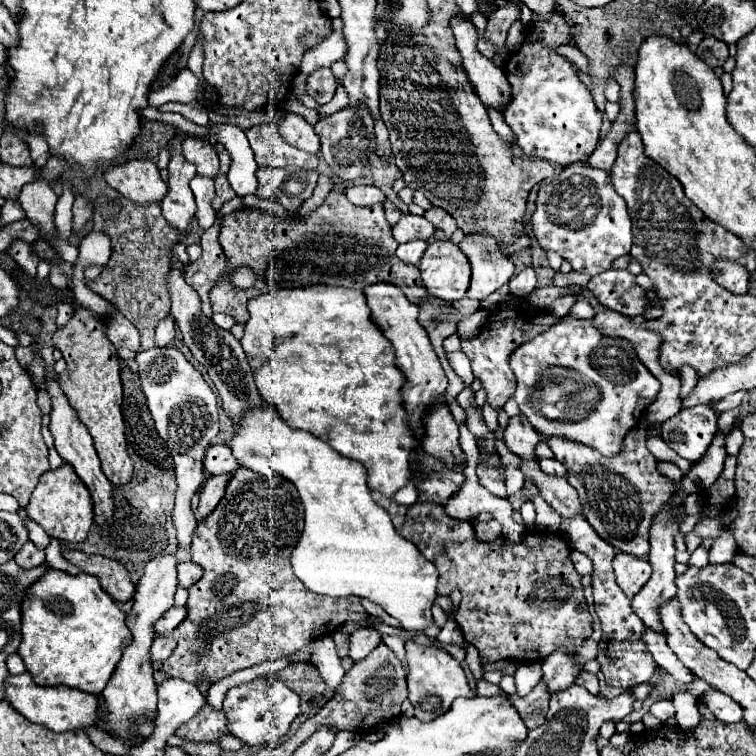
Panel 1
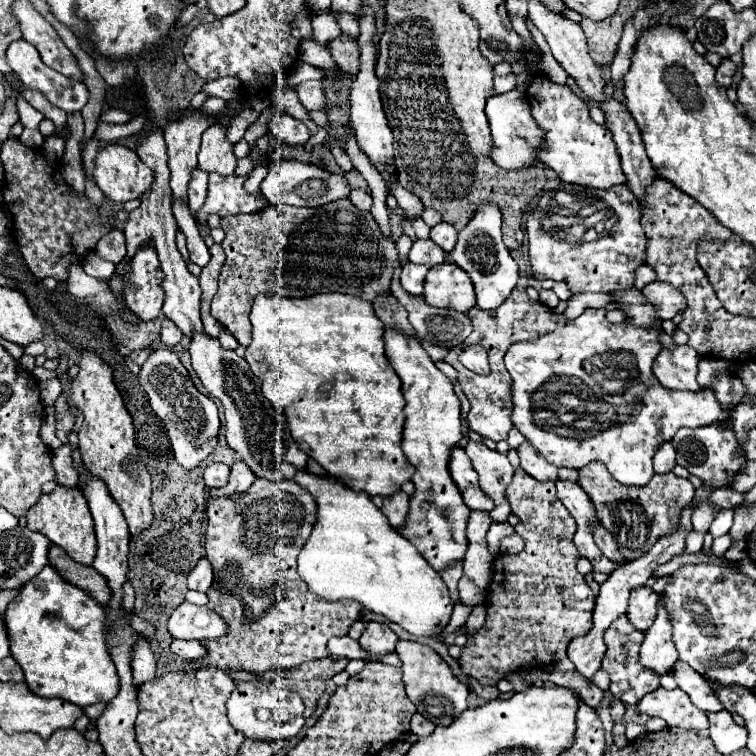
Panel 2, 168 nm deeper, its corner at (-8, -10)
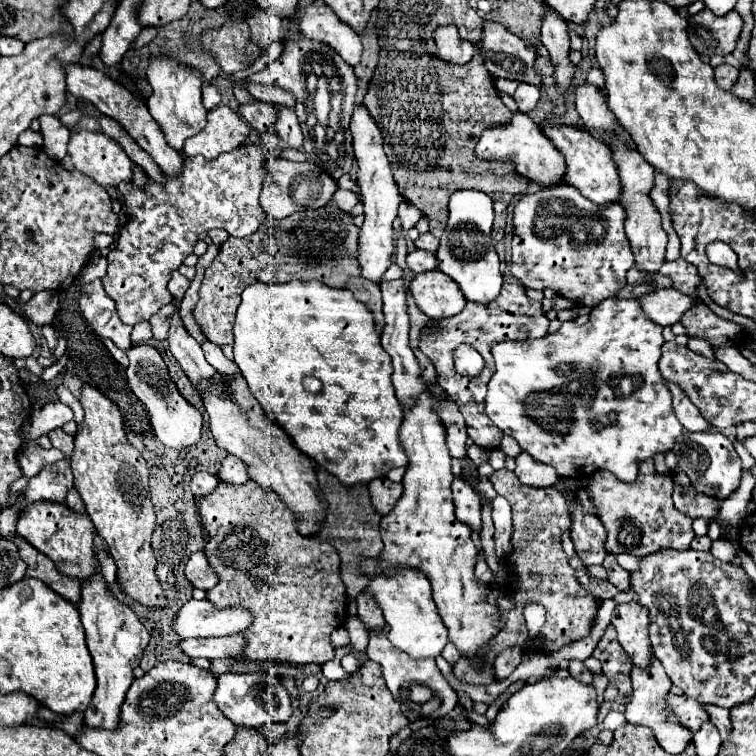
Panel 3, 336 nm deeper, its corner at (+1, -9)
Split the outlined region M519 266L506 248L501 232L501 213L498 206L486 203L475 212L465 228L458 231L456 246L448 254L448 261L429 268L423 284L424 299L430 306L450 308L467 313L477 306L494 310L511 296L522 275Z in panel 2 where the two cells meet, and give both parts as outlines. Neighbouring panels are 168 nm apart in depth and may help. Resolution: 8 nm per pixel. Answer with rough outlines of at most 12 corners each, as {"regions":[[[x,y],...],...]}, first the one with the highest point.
{"regions":[[[498,206],[458,231],[448,260],[468,272],[477,307],[494,310],[522,275]],[[451,260],[429,268],[423,291],[436,308],[477,306],[472,279]]]}

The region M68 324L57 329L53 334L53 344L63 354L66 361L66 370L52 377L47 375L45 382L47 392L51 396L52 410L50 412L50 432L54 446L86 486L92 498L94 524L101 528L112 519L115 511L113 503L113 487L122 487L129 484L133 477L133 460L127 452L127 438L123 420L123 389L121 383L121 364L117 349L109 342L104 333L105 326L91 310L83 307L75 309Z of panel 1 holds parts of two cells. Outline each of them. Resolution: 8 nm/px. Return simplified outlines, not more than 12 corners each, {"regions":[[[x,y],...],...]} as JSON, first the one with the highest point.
{"regions":[[[75,309],[53,334],[56,375],[113,487],[133,460],[121,364],[105,326]],[[47,375],[54,446],[86,486],[94,524],[115,511],[92,436]]]}

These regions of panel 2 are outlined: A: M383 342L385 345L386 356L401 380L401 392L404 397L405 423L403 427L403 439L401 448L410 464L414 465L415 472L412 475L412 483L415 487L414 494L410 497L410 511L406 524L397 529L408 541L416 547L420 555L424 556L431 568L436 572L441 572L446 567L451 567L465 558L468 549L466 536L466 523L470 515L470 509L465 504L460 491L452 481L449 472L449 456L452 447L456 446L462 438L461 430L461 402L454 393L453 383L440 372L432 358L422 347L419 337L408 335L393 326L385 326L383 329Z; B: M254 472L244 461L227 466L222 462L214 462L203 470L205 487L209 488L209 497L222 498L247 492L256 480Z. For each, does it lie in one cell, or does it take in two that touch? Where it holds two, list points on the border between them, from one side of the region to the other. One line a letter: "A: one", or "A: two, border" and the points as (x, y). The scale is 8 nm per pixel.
A: one
B: two, border (231, 466), (227, 481), (222, 486), (209, 489)

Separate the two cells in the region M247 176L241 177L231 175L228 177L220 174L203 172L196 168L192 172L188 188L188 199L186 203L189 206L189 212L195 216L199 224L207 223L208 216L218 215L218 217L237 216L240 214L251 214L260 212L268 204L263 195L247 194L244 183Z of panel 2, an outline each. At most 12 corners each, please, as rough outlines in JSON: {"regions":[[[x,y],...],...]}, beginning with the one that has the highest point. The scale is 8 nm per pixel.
{"regions":[[[196,168],[188,188],[189,212],[197,216],[208,197],[209,173]],[[209,173],[208,197],[195,220],[260,212],[263,195],[247,194],[247,176]]]}

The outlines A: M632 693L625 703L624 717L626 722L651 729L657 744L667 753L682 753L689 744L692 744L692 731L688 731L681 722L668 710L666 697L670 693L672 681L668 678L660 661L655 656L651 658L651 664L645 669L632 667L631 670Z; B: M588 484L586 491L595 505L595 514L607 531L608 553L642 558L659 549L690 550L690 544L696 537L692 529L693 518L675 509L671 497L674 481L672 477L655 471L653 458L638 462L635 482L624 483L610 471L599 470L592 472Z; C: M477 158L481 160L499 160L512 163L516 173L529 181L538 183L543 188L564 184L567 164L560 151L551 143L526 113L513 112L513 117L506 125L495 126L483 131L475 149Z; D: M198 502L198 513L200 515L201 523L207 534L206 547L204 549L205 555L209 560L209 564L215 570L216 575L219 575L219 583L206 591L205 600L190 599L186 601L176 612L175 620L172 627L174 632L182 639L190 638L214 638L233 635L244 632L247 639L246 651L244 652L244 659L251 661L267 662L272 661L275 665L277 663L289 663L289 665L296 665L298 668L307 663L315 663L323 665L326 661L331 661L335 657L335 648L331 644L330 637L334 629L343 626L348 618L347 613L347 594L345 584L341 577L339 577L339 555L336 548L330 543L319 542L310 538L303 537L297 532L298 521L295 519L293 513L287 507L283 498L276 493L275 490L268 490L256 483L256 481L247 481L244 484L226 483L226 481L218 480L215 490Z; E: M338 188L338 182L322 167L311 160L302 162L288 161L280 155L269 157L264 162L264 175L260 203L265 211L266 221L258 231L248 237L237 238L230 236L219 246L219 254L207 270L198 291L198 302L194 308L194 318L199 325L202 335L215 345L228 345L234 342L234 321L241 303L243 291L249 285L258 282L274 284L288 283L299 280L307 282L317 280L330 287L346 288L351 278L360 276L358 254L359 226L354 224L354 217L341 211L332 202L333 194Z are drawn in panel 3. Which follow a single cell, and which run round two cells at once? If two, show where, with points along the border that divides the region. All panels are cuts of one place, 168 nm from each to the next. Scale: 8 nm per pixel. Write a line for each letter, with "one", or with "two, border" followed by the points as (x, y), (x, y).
A: one
B: one
C: one
D: two, border (206, 597), (219, 608), (233, 605), (244, 606), (253, 616), (252, 621), (244, 632)
E: two, border (331, 202), (318, 208), (296, 211), (282, 218), (266, 218)

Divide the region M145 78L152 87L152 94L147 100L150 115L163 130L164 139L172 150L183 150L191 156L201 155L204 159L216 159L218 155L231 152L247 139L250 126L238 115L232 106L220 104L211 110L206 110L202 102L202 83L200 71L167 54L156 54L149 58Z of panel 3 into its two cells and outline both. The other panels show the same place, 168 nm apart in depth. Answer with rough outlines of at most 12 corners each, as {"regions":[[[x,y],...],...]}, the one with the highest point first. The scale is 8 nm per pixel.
{"regions":[[[149,58],[150,115],[172,150],[206,127],[200,71]],[[232,106],[208,110],[184,154],[216,159],[247,139],[250,126]]]}

